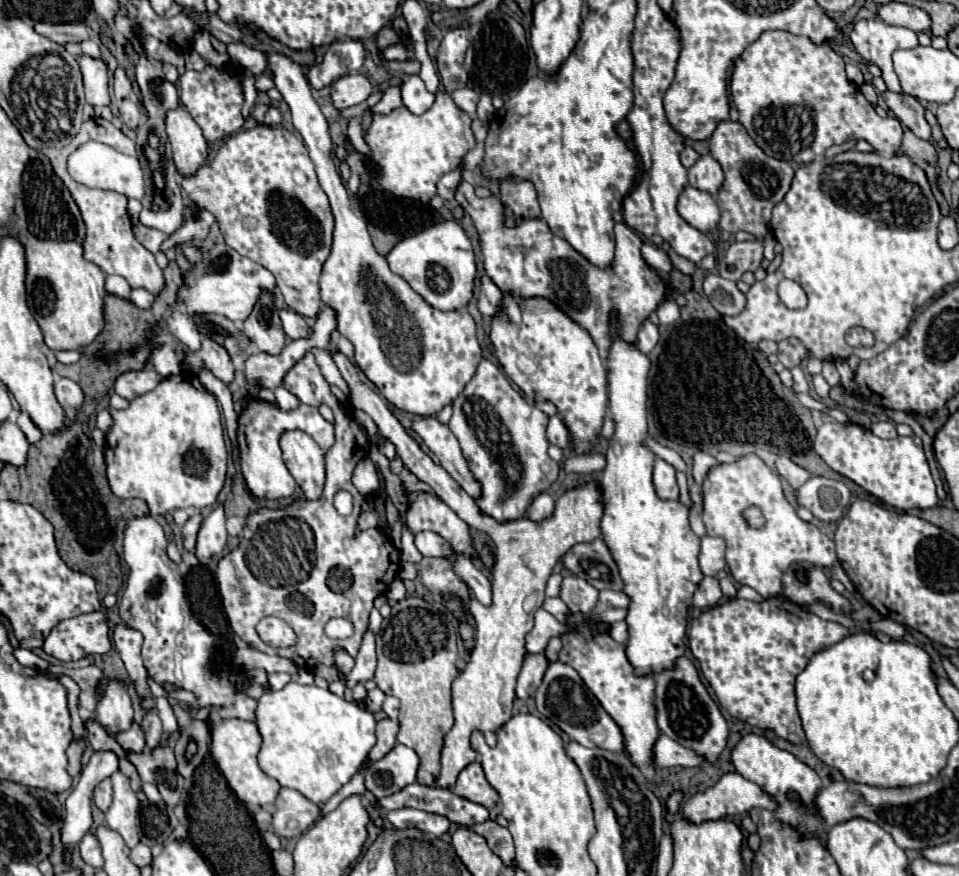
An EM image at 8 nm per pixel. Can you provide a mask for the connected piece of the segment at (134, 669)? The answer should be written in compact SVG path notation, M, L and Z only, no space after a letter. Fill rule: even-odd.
M118 623L114 625L114 645L132 677L132 681L138 687L138 693L144 697L144 707L152 707L154 705L154 697L146 685L146 677L148 671L142 665L142 657L140 657L140 647L142 647L142 633L138 629L128 627L126 623Z

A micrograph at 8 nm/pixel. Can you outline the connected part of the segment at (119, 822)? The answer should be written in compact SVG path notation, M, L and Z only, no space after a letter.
M116 771L112 777L112 789L114 789L114 801L110 809L106 811L106 823L118 831L128 847L134 847L138 839L138 797L130 789L130 779Z

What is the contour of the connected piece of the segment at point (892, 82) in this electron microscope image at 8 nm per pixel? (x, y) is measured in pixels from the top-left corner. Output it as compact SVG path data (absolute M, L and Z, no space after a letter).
M860 19L852 33L850 41L854 49L870 63L880 67L882 79L888 85L888 91L902 93L900 81L892 69L892 53L896 49L912 49L918 45L916 33L906 27L894 27L882 19Z

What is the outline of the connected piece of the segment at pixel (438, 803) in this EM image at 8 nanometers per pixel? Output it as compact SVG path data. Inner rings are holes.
M420 783L408 785L406 789L378 799L378 805L382 811L392 811L392 809L402 809L402 807L414 807L414 809L422 809L422 811L430 811L430 813L438 813L448 817L452 823L464 825L464 827L472 827L476 823L484 823L488 821L488 809L472 803L464 797L454 795L448 789L438 789L434 787L426 787Z

